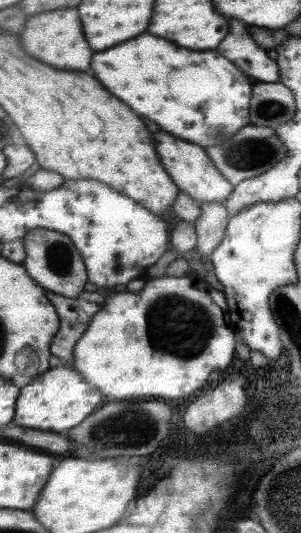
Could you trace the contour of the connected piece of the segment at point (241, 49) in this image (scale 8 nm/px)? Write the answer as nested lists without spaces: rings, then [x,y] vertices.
[[[231,20],[233,28],[229,28],[229,36],[225,44],[217,48],[217,52],[225,52],[233,64],[239,66],[259,83],[279,82],[280,66],[273,54],[257,44],[253,36],[249,36],[247,26],[239,20]]]

